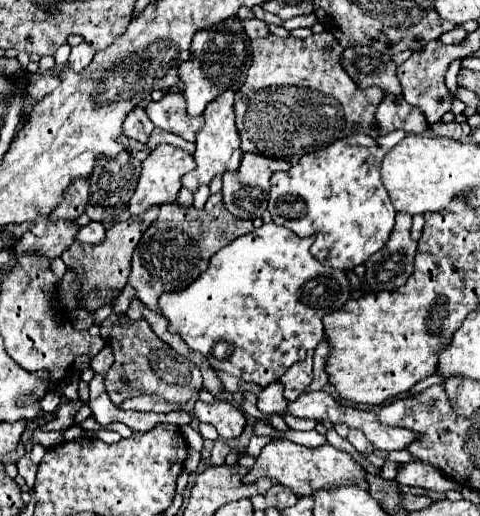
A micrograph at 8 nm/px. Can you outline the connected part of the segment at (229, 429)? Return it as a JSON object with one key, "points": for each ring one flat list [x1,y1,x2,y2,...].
{"points":[[213,400,213,402,195,402,193,414,197,422,207,422,217,428,223,440,233,440,243,432,245,416,229,402,229,400]]}

